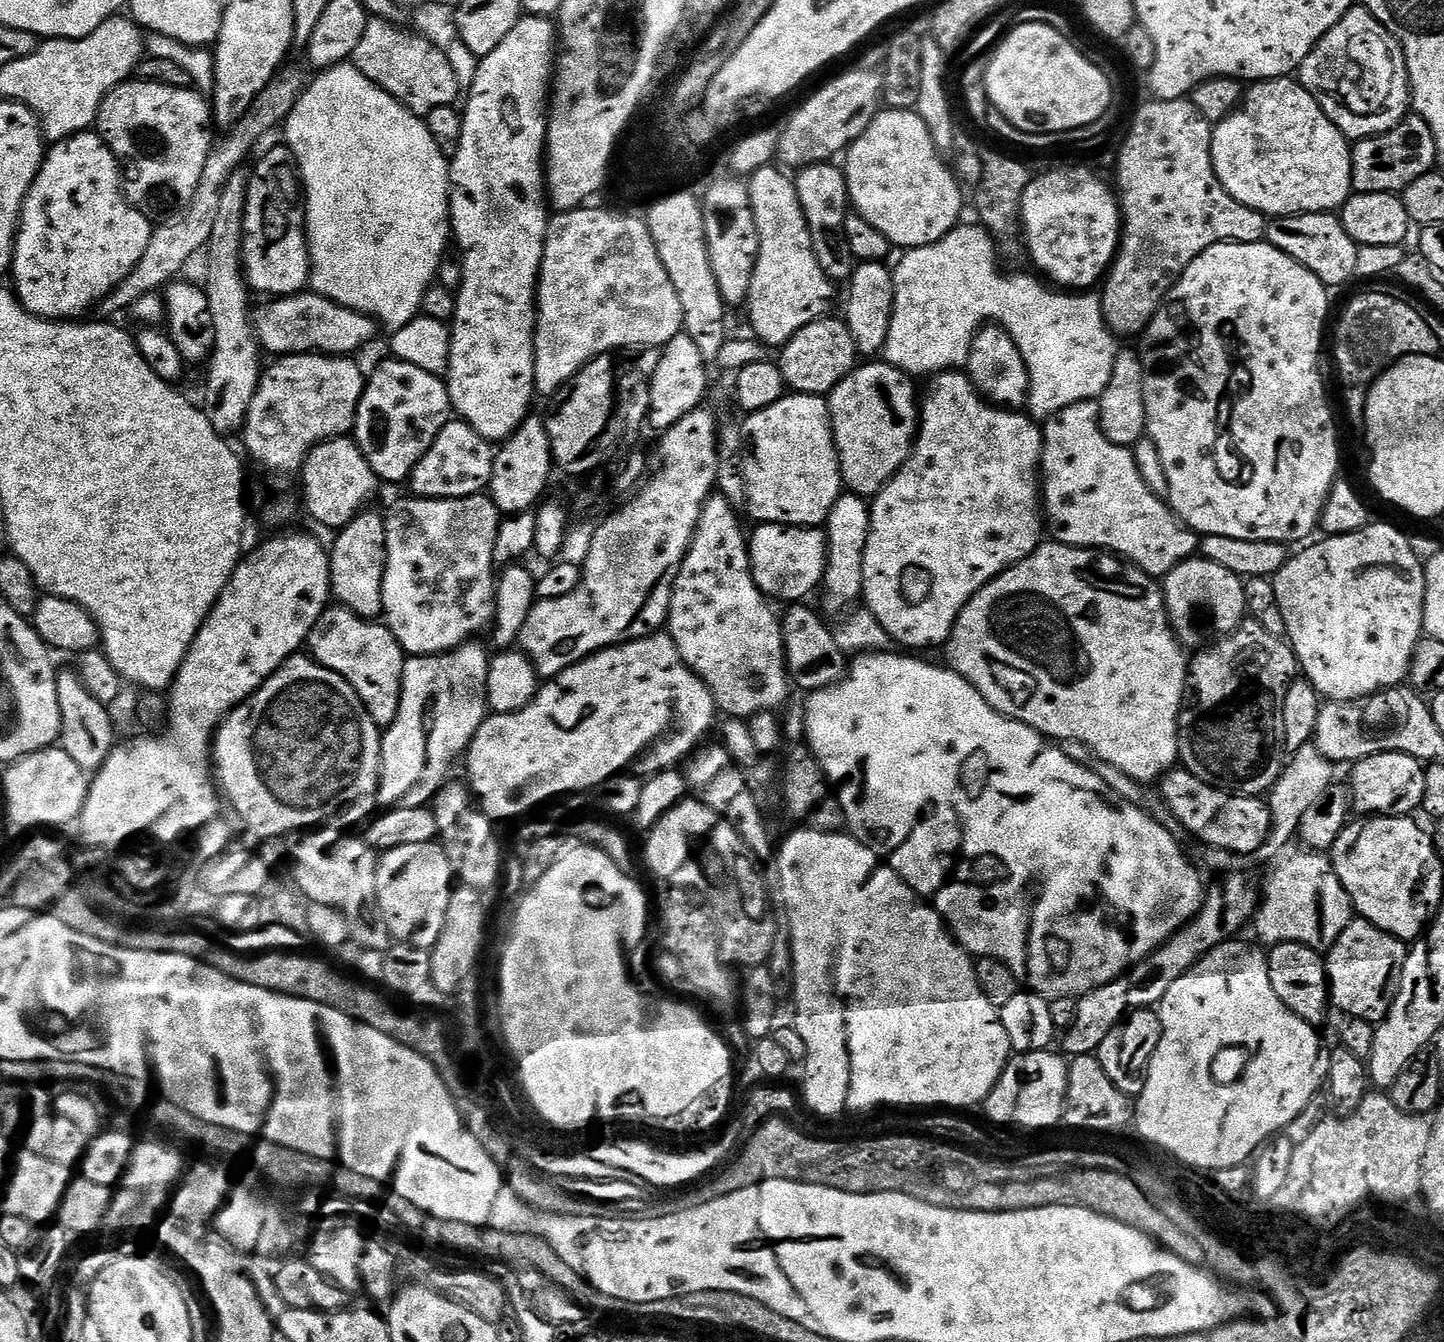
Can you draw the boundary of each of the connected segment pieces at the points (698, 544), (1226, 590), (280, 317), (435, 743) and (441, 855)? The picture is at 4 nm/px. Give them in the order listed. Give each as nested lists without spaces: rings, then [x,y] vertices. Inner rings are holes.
[[[719,494],[710,495],[702,506],[692,545],[672,582],[666,631],[672,637],[682,662],[708,688],[717,709],[728,718],[747,718],[758,712],[780,710],[788,700],[790,677],[784,665],[781,617],[772,613],[773,605],[754,582],[748,557],[749,537],[736,516],[737,509]]]
[[[1183,560],[1163,577],[1162,587],[1168,621],[1172,624],[1176,639],[1185,649],[1196,650],[1207,645],[1213,638],[1226,636],[1245,619],[1244,580],[1209,560]]]
[[[311,290],[297,292],[295,296],[278,296],[264,303],[268,304],[260,304],[257,308],[255,305],[251,313],[252,331],[256,334],[256,343],[272,358],[302,356],[311,352],[348,356],[366,347],[378,333],[377,321],[371,316],[335,304]]]
[[[467,642],[458,645],[450,652],[440,652],[437,656],[408,656],[404,661],[404,673],[402,674],[402,690],[400,691],[400,705],[398,714],[394,722],[383,729],[382,739],[380,741],[380,789],[376,795],[377,801],[385,809],[395,808],[397,806],[405,808],[406,806],[425,806],[431,801],[436,792],[445,784],[446,777],[449,775],[448,767],[455,760],[456,755],[467,753],[468,743],[472,741],[472,735],[478,730],[478,726],[489,715],[490,709],[487,700],[487,672],[490,661],[490,652],[487,652],[480,644]]]
[[[439,843],[418,846],[398,846],[383,853],[376,865],[376,901],[382,922],[388,928],[393,941],[409,944],[415,948],[431,949],[438,942],[438,934],[446,920],[446,906],[454,891],[452,867]]]

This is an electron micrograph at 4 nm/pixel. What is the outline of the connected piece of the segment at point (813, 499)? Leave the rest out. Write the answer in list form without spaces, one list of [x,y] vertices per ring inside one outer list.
[[[786,394],[774,406],[745,415],[742,421],[746,512],[762,524],[820,526],[827,521],[834,502],[842,495],[840,459],[832,433],[832,416],[822,396]]]

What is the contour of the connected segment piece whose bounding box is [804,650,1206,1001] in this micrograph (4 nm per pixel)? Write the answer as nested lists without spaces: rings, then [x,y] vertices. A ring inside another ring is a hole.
[[[896,650],[853,655],[844,679],[837,684],[809,691],[808,701],[804,704],[806,746],[815,754],[829,785],[834,789],[840,809],[844,811],[847,831],[871,852],[886,858],[887,867],[894,869],[921,901],[930,902],[965,952],[976,958],[992,956],[1000,960],[1027,991],[1046,996],[1049,1001],[1064,997],[1079,998],[1146,959],[1195,916],[1204,903],[1205,881],[1200,881],[1199,870],[1188,861],[1179,842],[1154,817],[1147,816],[1141,805],[1115,796],[1110,786],[1098,778],[1098,774],[1066,758],[1066,754],[1062,754],[1060,747],[1049,737],[996,712],[984,701],[982,694],[978,694],[976,687],[953,672],[951,667],[939,668],[936,664],[919,660],[916,657],[919,655],[904,655],[908,656],[899,656]]]

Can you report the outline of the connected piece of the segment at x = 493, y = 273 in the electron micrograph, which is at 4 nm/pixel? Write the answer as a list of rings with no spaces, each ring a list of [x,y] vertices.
[[[525,15],[518,21],[514,30],[510,30],[510,34],[506,34],[506,38],[502,38],[502,42],[498,42],[498,50],[494,50],[477,63],[476,76],[466,92],[468,105],[462,108],[464,118],[462,138],[450,160],[450,195],[446,200],[446,212],[450,217],[451,235],[454,237],[455,243],[456,240],[460,243],[461,249],[459,248],[459,251],[462,253],[464,269],[462,270],[462,282],[455,293],[456,312],[450,321],[452,341],[450,342],[446,383],[455,415],[466,421],[483,440],[489,442],[503,442],[512,436],[514,430],[518,430],[518,426],[529,416],[531,408],[528,407],[532,404],[532,396],[534,397],[536,379],[534,378],[532,342],[536,335],[536,286],[540,274],[540,262],[544,253],[544,238],[548,235],[550,219],[550,212],[546,207],[546,141],[548,138],[550,85],[554,79],[554,61],[557,56],[558,28],[549,17]]]

